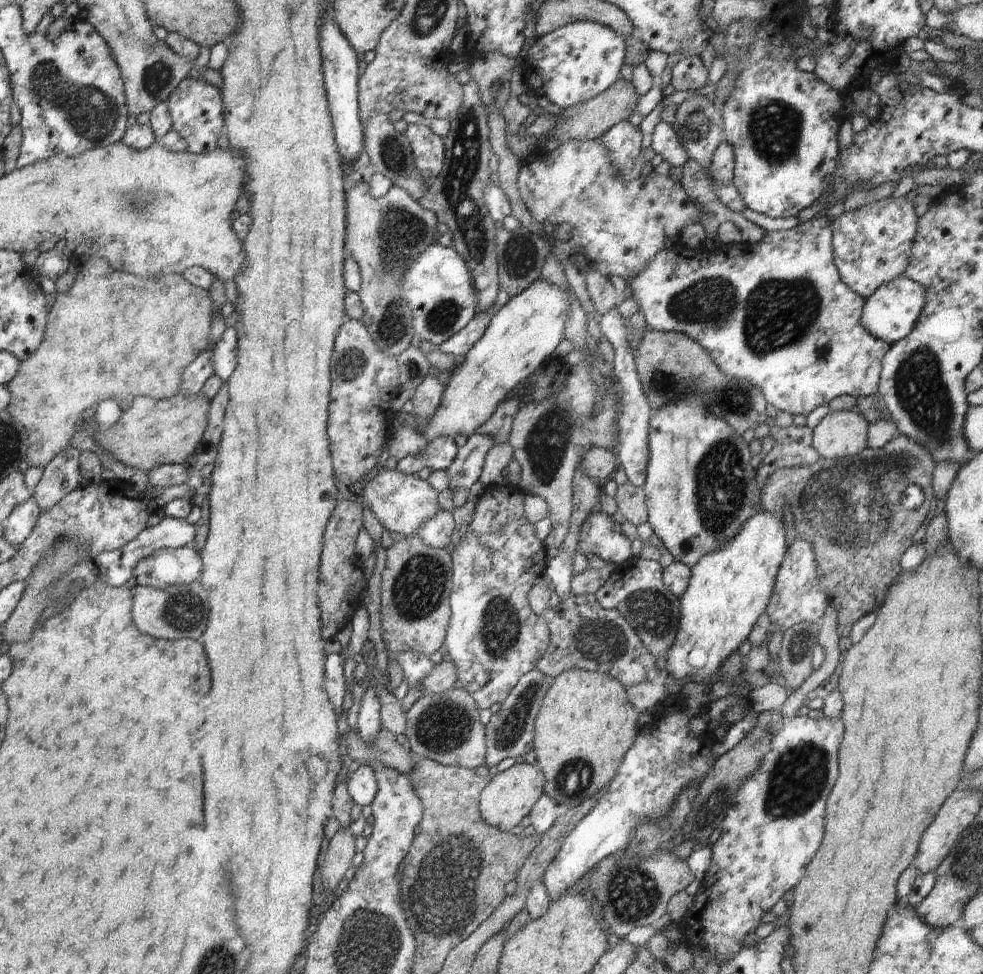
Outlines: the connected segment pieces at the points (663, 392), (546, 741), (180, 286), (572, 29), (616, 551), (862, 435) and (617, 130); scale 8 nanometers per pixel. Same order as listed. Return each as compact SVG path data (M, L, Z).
M648 328L634 356L637 373L652 411L676 403L687 395L696 395L703 399L710 414L725 420L741 435L746 430L754 430L768 418L768 402L758 386L749 380L733 379L724 374L712 362L708 352L685 334Z
M570 669L554 678L535 718L533 749L536 752L535 765L545 776L544 793L570 808L604 790L617 775L626 751L638 736L638 714L627 699L626 688L609 674Z
M89 257L80 266L77 261L77 275L71 289L64 295L57 293L55 305L52 306L47 316L47 325L40 346L30 355L26 361L19 361L18 372L7 384L7 389L11 394L10 404L5 408L26 430L28 435L29 448L27 450L26 461L28 466L45 466L62 451L70 448L74 424L80 419L84 410L96 406L100 400L112 398L118 402L122 411L128 410L136 397L150 397L154 400L162 400L178 394L179 386L182 382L182 375L185 368L208 346L210 341L210 324L212 324L212 301L210 293L200 287L194 287L183 277L182 274L167 274L159 277L137 277L130 273L114 270L110 263L103 258Z
M576 21L538 37L528 52L524 77L528 91L546 96L560 109L586 102L610 88L620 77L626 51L623 37L594 21Z
M594 510L585 518L581 526L577 550L584 554L584 556L596 554L596 556L600 556L602 560L616 565L632 558L633 555L631 540L626 538L620 524L613 521L611 515L606 514L602 510Z
M830 411L818 426L813 429L813 447L818 451L822 459L837 459L853 457L860 454L866 447L869 422L858 412L854 411Z
M629 119L617 122L596 140L606 151L613 175L623 176L630 172L642 150L640 126L632 125Z

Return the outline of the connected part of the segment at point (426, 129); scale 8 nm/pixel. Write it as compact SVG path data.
M411 123L408 125L405 135L409 140L412 152L415 156L415 163L418 170L421 170L427 190L431 180L436 178L443 167L446 154L443 140L436 135L427 123Z

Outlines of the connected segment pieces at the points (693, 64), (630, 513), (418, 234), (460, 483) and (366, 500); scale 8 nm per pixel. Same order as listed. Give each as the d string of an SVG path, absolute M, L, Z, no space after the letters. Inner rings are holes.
M682 56L672 68L671 83L675 90L698 90L706 86L709 72L702 64L700 57Z
M630 481L618 485L615 493L615 501L620 512L627 521L639 527L647 520L647 496L643 487L634 486Z
M359 182L355 185L350 185L345 188L345 197L346 197L346 232L345 232L345 248L350 251L351 257L358 264L361 272L361 287L358 292L360 295L362 306L365 312L364 318L361 320L362 324L367 328L370 338L374 341L374 344L382 350L383 353L389 354L390 356L397 357L399 354L402 354L406 348L411 344L412 337L415 335L414 329L412 328L412 311L411 306L403 299L403 292L401 287L401 282L403 281L404 273L406 269L416 260L416 257L419 254L422 254L430 245L434 244L438 239L438 232L436 226L438 226L439 220L437 216L428 209L425 209L423 206L420 206L418 201L415 201L404 189L400 187L390 187L390 190L383 194L380 198L374 198L370 194L370 187L368 183Z
M478 432L471 434L466 444L459 448L456 458L446 470L450 478L448 488L452 491L460 487L469 489L478 481L482 474L484 458L494 444L496 442L493 436Z
M382 468L379 474L366 487L358 488L363 506L368 506L374 512L380 524L389 532L396 532L407 537L418 537L419 530L425 522L432 520L440 510L438 491L422 480L418 475L402 474Z

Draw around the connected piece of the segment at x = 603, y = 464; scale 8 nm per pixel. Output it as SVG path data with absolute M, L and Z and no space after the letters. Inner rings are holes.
M592 447L584 453L581 460L581 471L592 480L603 484L609 480L618 468L617 455L614 450Z

